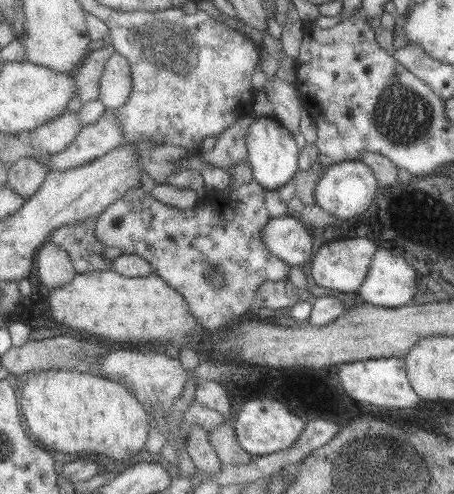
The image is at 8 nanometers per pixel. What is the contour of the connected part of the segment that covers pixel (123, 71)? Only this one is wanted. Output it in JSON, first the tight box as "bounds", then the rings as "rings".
{"bounds":[97,53,131,111],"rings":[[[114,53],[104,64],[97,99],[108,111],[120,110],[131,94],[131,85],[131,68],[128,60]]]}

